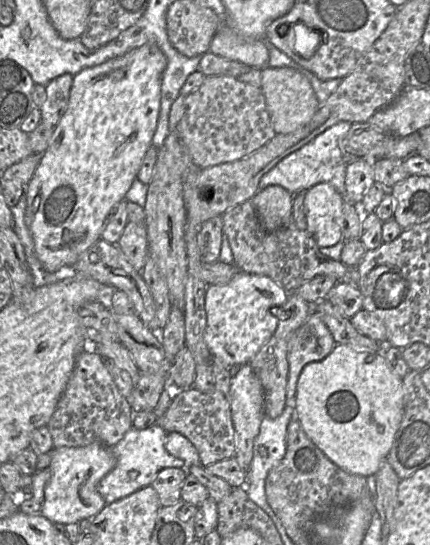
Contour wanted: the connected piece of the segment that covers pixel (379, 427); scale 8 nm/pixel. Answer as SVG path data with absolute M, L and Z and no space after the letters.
M336 343L333 350L323 360L310 362L302 369L296 387L295 413L306 435L334 464L348 473L367 477L375 474L381 463L387 458L394 442L395 434L399 429L404 410L402 382L402 378L391 370L383 354L367 352L346 344Z

